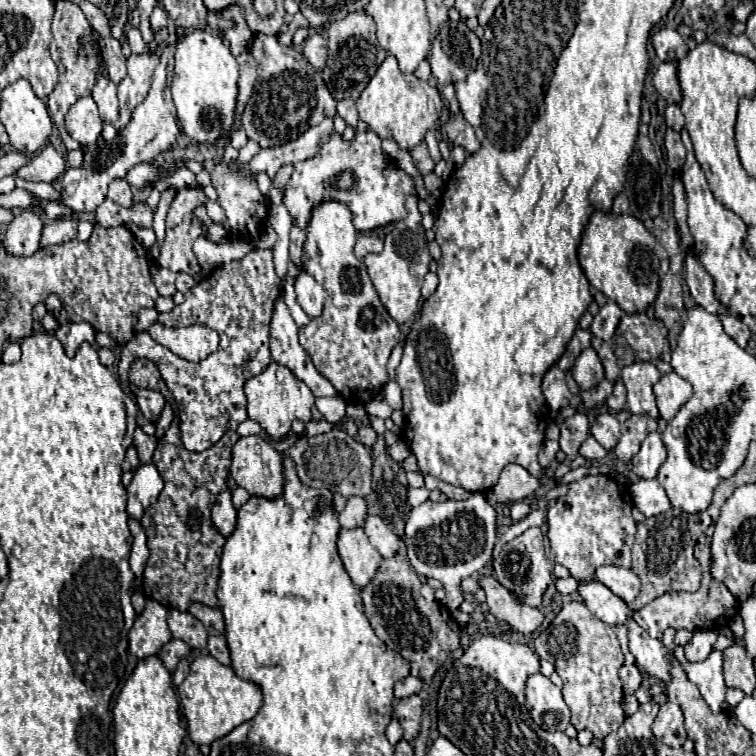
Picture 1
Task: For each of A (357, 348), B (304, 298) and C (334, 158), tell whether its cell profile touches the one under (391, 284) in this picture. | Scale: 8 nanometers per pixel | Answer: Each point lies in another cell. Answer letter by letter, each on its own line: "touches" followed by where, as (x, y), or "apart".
A: touches (378, 295)
B: apart
C: touches (405, 208)

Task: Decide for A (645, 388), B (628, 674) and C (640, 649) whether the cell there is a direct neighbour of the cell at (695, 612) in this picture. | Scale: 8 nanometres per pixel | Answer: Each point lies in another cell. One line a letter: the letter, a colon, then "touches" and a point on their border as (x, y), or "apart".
A: apart
B: apart
C: touches (644, 629)

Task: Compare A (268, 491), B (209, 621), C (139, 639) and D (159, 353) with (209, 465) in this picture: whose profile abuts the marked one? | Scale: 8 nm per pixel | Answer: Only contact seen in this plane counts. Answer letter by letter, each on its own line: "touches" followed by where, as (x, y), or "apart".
A: touches (231, 459)
B: touches (203, 605)
C: touches (159, 602)
D: touches (177, 405)

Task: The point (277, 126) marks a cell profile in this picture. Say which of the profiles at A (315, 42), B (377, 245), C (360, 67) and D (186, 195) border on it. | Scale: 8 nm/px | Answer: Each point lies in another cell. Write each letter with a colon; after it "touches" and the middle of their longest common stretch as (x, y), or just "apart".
A: touches (308, 61)
B: apart
C: touches (327, 87)
D: apart

